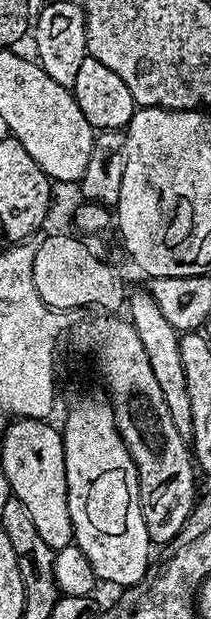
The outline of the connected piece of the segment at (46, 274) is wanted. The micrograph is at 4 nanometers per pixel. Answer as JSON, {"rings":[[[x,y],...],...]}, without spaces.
{"rings":[[[59,233],[45,238],[35,248],[33,281],[37,293],[51,309],[77,311],[79,307],[97,305],[106,312],[117,313],[127,301],[125,281],[120,271],[99,259],[81,240]]]}

